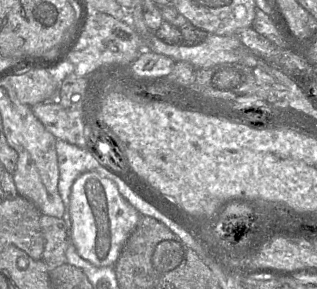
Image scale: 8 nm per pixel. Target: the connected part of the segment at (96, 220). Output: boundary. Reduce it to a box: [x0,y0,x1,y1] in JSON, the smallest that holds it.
[70,172,141,267]

